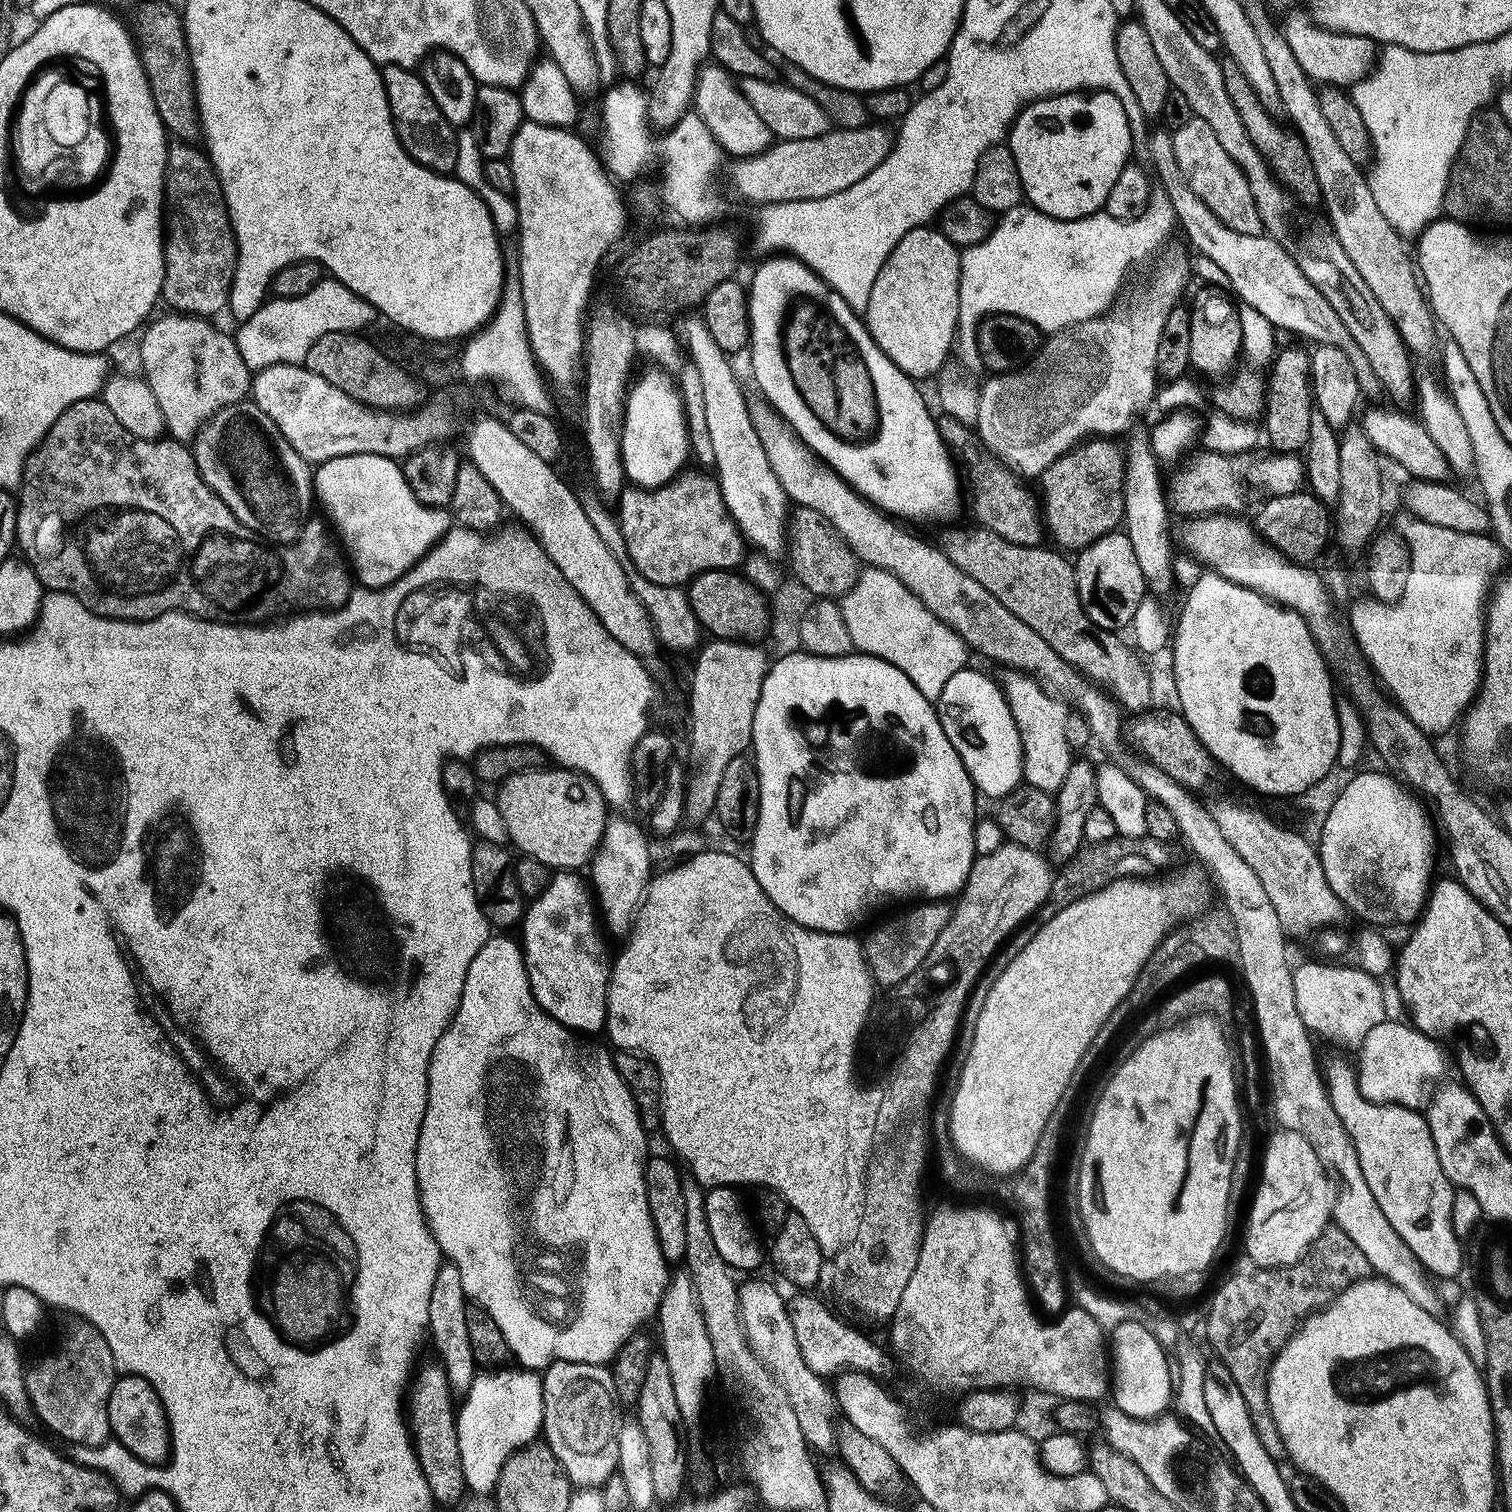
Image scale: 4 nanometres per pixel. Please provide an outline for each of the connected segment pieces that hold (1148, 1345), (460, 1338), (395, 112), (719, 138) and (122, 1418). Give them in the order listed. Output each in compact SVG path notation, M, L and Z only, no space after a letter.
M1139 1319L1119 1323L1110 1332L1110 1394L1113 1405L1130 1417L1155 1419L1163 1415L1171 1405L1174 1396L1174 1376L1170 1374L1170 1366L1165 1347L1153 1334L1151 1327L1142 1324Z
M447 1262L441 1263L430 1289L430 1314L426 1332L430 1340L432 1336L432 1344L436 1347L437 1354L440 1355L438 1363L448 1379L448 1387L456 1394L467 1392L478 1371L478 1365L470 1346L470 1333L466 1330L468 1307L462 1290L462 1274L458 1274L458 1266Z
M386 64L383 65L380 77L386 90L398 142L406 154L431 172L452 174L458 162L457 129L445 118L442 110L438 110L438 102L434 102L430 90L426 90L426 82L420 77L419 71Z
M708 62L701 65L697 72L696 84L693 91L693 109L710 130L721 149L734 158L762 154L772 143L774 137L770 126L758 118L754 106L747 102L741 87L736 83L732 74L723 67Z
M121 1375L110 1390L108 1403L110 1433L129 1456L136 1456L145 1466L160 1466L167 1461L172 1447L168 1419L156 1391L141 1376Z

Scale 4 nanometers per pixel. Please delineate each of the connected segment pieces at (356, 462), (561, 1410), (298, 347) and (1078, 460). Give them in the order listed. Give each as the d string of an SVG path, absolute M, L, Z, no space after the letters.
M342 455L338 458L325 460L323 464L317 465L313 473L313 487L319 503L321 500L331 518L329 518L331 525L337 528L335 528L337 537L340 539L341 545L347 554L353 575L361 587L374 589L384 588L396 580L403 579L405 573L411 569L437 541L443 539L445 533L452 526L452 516L447 509L430 508L414 498L413 491L410 490L409 483L406 482L403 467L393 457L382 455Z
M553 1360L543 1369L543 1443L554 1450L554 1458L566 1470L577 1489L599 1489L617 1471L621 1421L616 1420L618 1401L611 1371L602 1364Z
M323 277L312 290L298 297L267 299L263 306L247 320L241 321L234 339L242 360L249 371L257 372L270 365L301 365L310 347L318 338L328 333L358 332L362 327L377 320L376 308L363 303L336 277Z
M1089 438L1072 448L1038 477L1042 523L1057 549L1079 550L1108 532L1117 531L1124 518L1124 461L1126 452L1112 438Z

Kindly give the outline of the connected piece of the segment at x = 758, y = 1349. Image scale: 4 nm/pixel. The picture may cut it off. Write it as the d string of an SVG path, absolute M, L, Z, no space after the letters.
M748 1280L739 1285L740 1321L748 1335L748 1344L754 1354L770 1370L776 1383L782 1385L784 1393L794 1406L794 1414L798 1414L798 1426L802 1426L804 1441L813 1449L828 1448L835 1445L838 1435L838 1405L836 1393L826 1385L825 1377L814 1374L810 1366L802 1358L802 1350L798 1346L798 1338L794 1334L792 1319L788 1313L786 1300L768 1280Z

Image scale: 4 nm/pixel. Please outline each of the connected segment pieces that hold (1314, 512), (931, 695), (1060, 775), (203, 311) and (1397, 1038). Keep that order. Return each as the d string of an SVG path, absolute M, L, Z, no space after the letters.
M1308 490L1268 496L1265 501L1254 519L1256 531L1283 556L1297 564L1311 565L1311 560L1323 550L1324 542L1330 538L1330 508Z
M865 567L839 605L853 649L893 663L928 700L939 700L942 686L969 663L970 649L964 639L886 570Z
M1008 670L1005 673L1004 677L999 677L998 683L1004 689L1010 714L1014 714L1014 722L1018 726L1024 755L1023 783L1055 794L1062 786L1062 782L1066 782L1066 773L1070 771L1074 759L1073 748L1065 737L1065 721L1070 711L1069 705L1048 693L1039 681L1027 672Z
M172 142L168 145L168 161L166 162L166 174L164 175L164 206L166 209L166 231L164 233L164 281L160 287L163 303L168 303L169 309L189 316L215 317L215 312L224 312L228 307L228 295L230 286L234 282L234 270L236 269L236 235L232 229L232 223L228 217L228 207L224 201L224 191L220 185L220 179L203 151L200 152L190 142Z
M1387 1018L1370 1030L1359 1046L1360 1061L1357 1059L1354 1067L1360 1092L1375 1104L1401 1104L1404 1108L1423 1109L1432 1099L1434 1085L1445 1079L1444 1071L1448 1068L1440 1044L1439 1039L1419 1032L1411 1023L1399 1024Z

